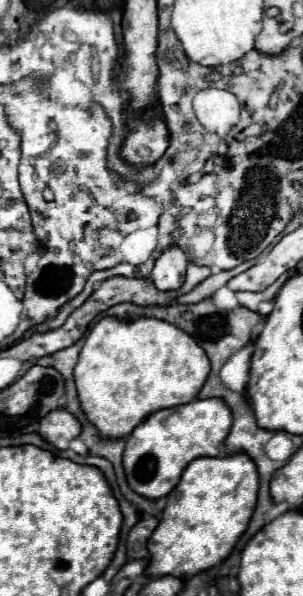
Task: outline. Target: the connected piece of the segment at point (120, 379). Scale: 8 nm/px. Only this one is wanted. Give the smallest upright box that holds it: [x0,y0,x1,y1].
[74,317,210,439]

